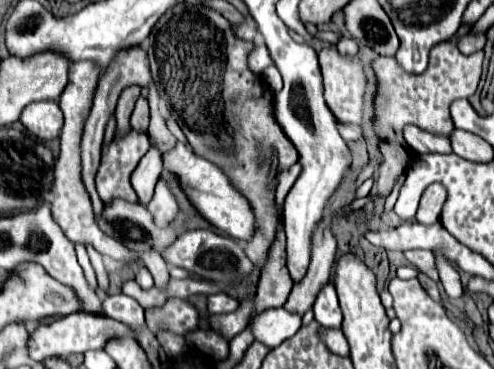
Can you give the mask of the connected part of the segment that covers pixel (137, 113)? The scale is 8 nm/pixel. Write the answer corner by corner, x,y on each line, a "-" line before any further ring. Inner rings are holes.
138,97
130,125
140,131
140,133
148,133
148,123
150,123
150,109
148,109
148,99
146,97

